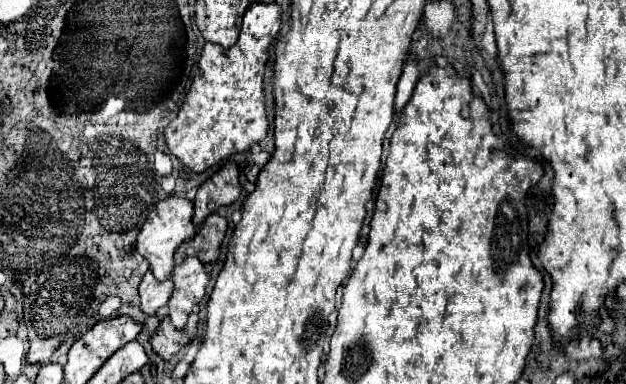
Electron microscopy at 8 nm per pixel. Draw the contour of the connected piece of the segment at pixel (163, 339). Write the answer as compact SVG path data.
M193 313L193 315L189 317L189 325L187 325L185 329L175 329L167 317L161 319L157 331L155 331L155 333L151 335L151 339L149 339L153 351L155 351L159 357L163 357L165 361L169 361L173 353L177 353L183 345L187 345L187 343L193 339L197 321L199 321L199 319L197 319L197 315Z

